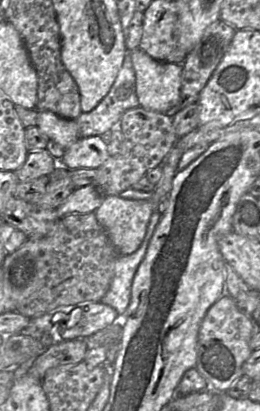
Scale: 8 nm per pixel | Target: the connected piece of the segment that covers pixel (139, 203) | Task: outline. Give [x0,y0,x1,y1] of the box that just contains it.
[94,196,154,255]

